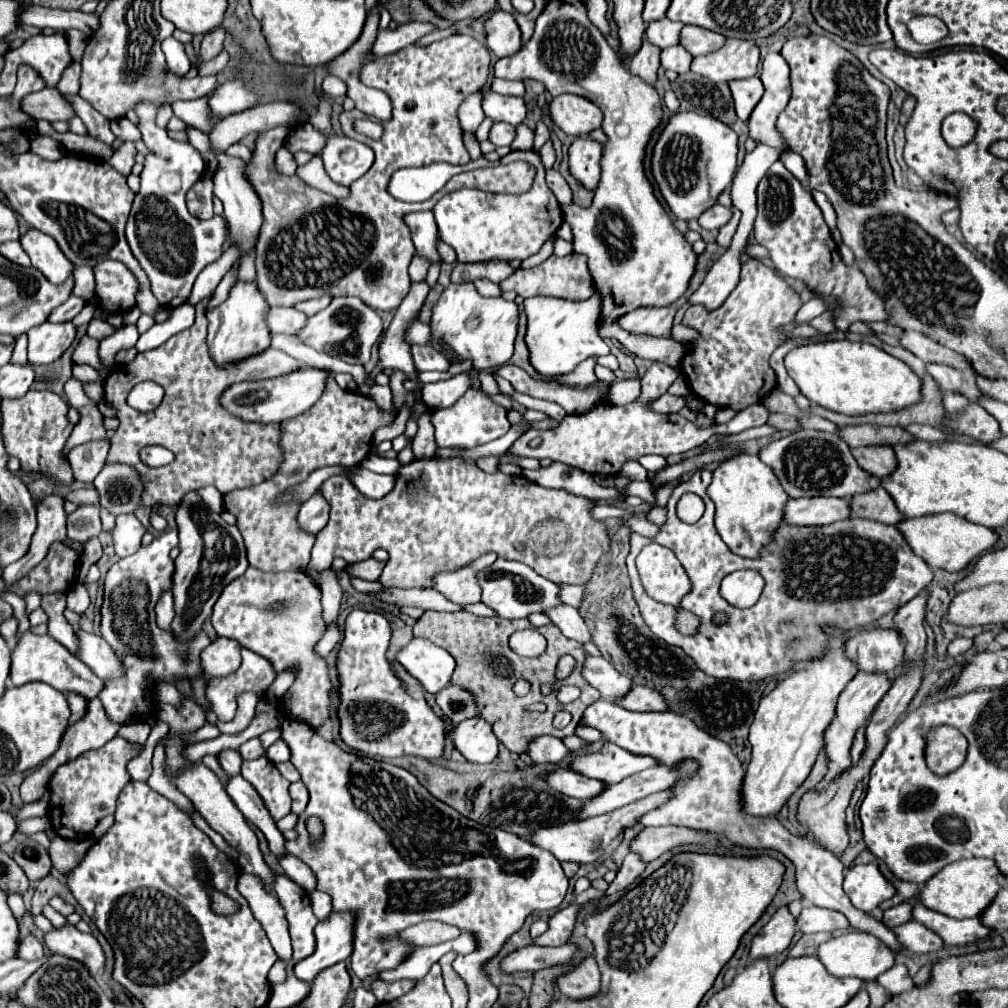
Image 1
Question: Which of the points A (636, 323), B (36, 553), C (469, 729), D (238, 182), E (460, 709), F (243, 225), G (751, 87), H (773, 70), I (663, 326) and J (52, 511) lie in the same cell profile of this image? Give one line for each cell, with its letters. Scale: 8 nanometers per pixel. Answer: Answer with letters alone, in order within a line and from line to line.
A I
B J
C
D F
E
G
H

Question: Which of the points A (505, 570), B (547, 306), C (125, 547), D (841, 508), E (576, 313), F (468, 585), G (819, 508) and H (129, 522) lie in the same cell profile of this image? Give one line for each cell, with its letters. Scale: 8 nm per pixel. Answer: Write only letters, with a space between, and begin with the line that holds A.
A
B E
C H
D G
F

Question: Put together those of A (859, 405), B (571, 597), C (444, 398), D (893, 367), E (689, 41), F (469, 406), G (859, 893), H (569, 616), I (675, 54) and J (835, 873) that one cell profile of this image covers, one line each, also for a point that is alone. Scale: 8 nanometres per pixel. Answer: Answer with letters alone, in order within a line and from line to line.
A D
B
C
E
F
G
H
I
J

